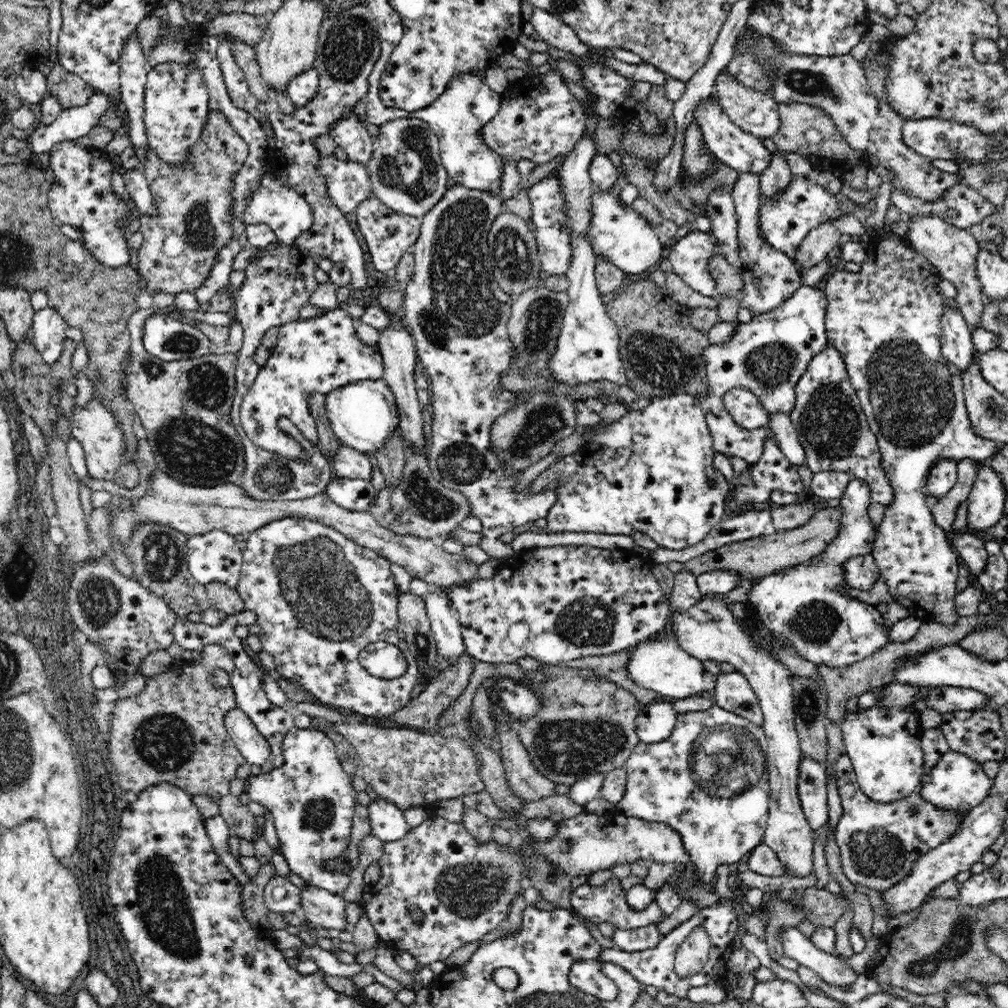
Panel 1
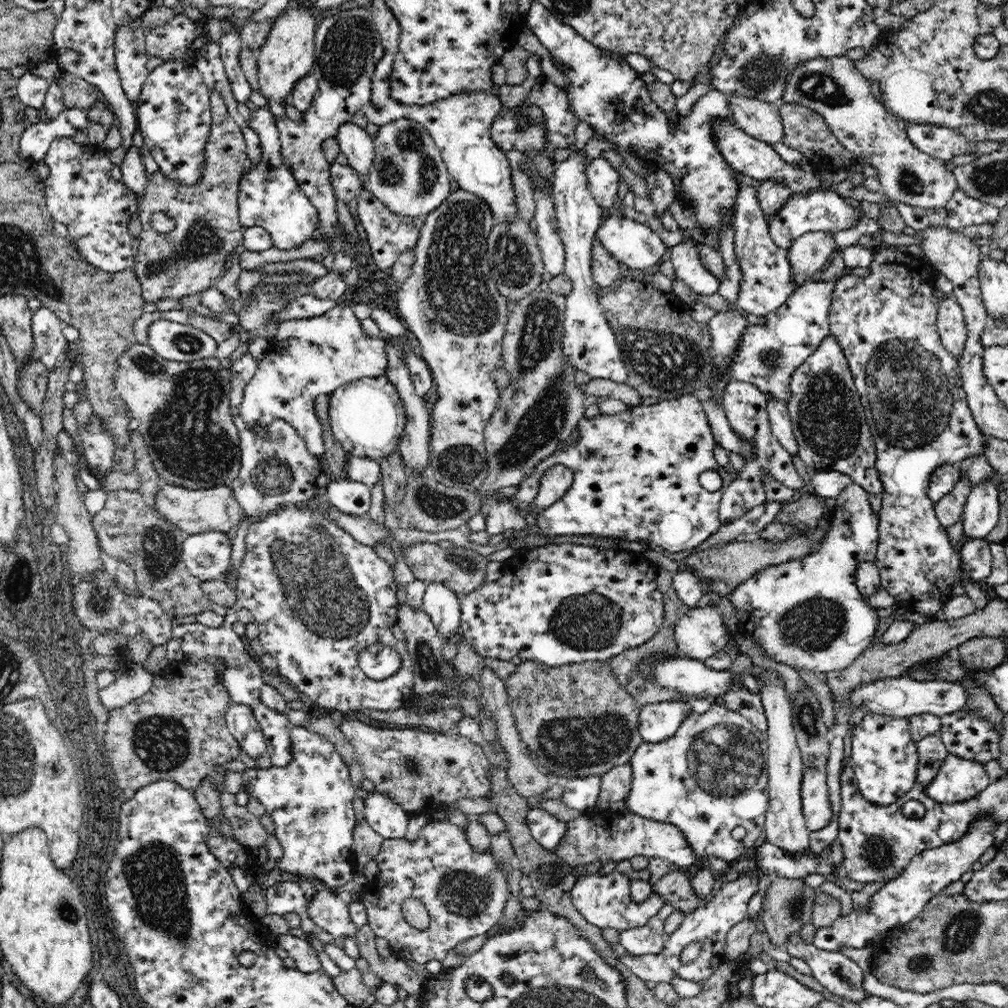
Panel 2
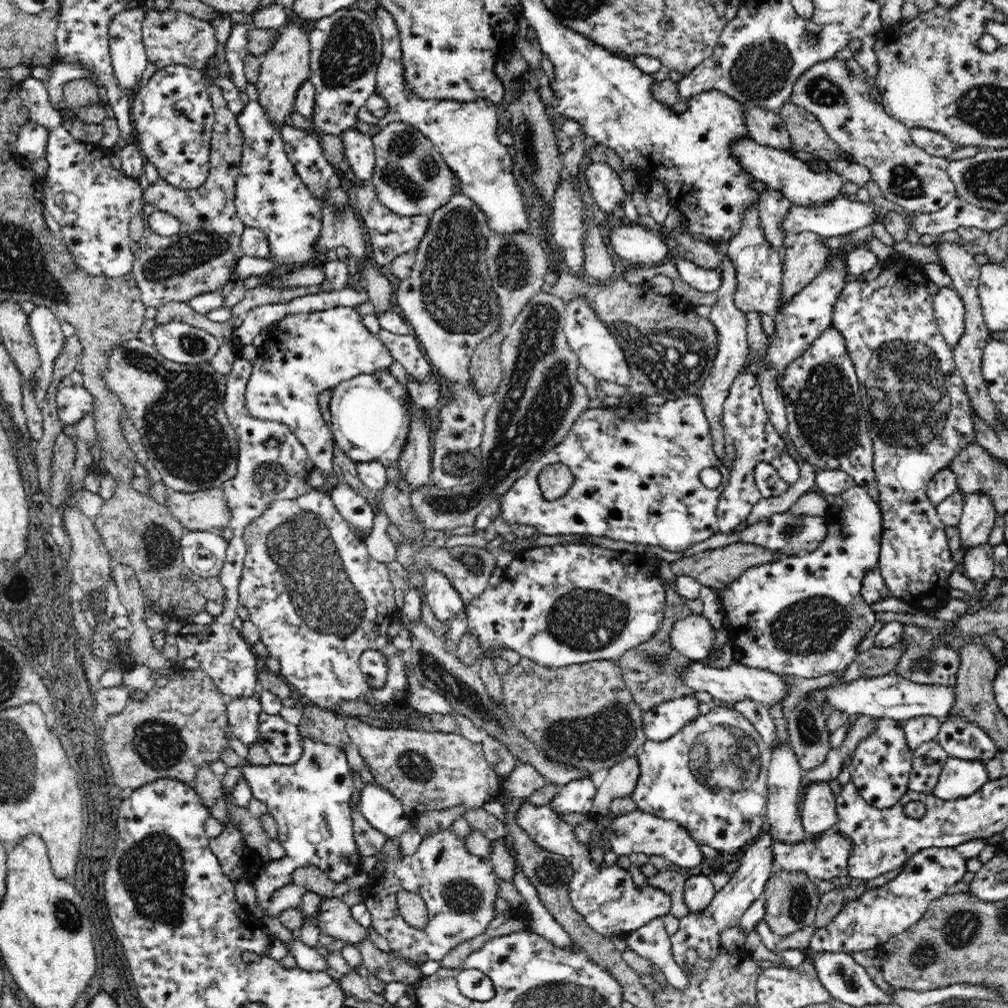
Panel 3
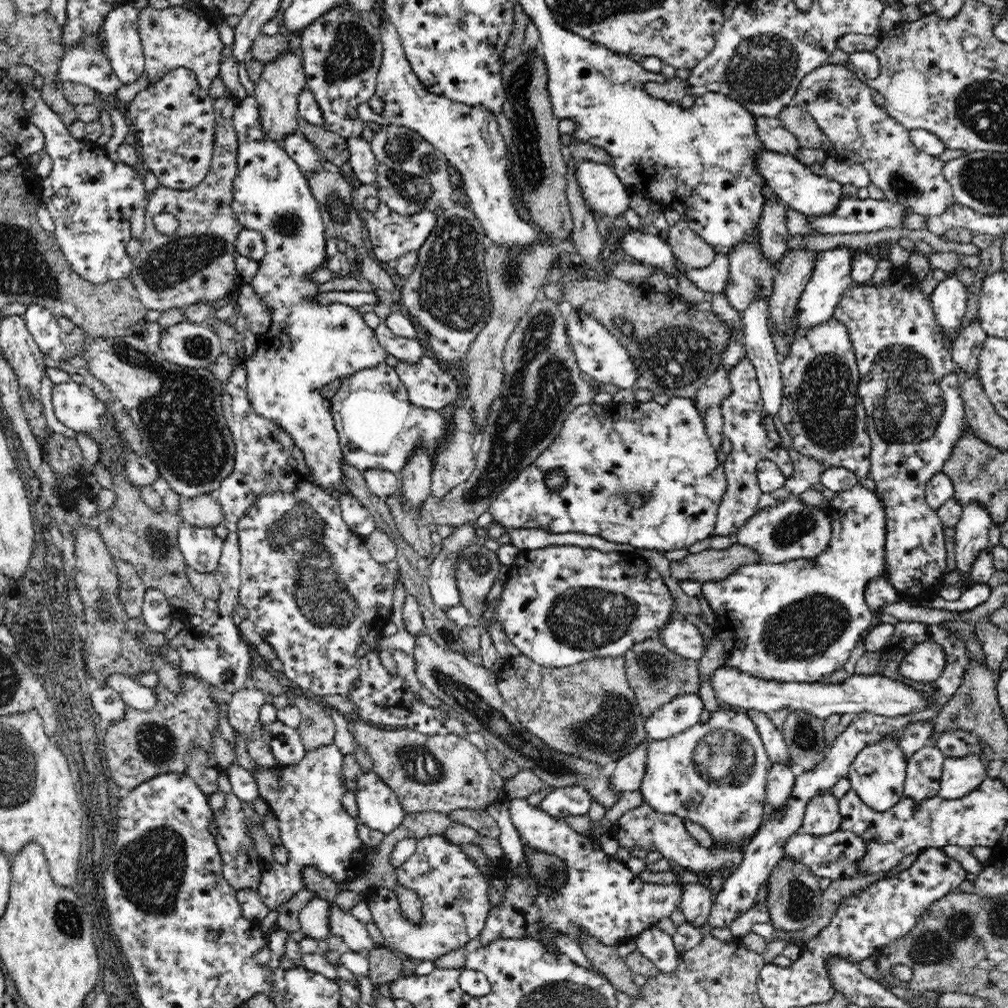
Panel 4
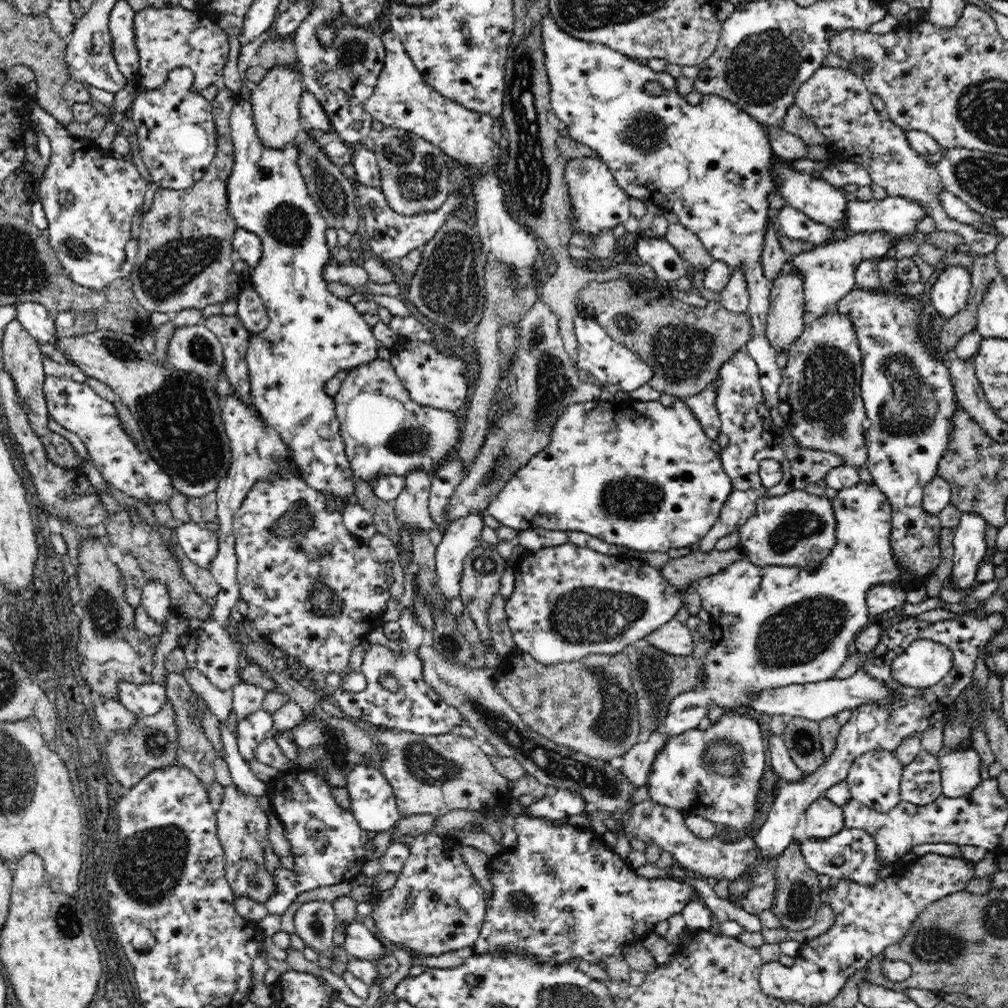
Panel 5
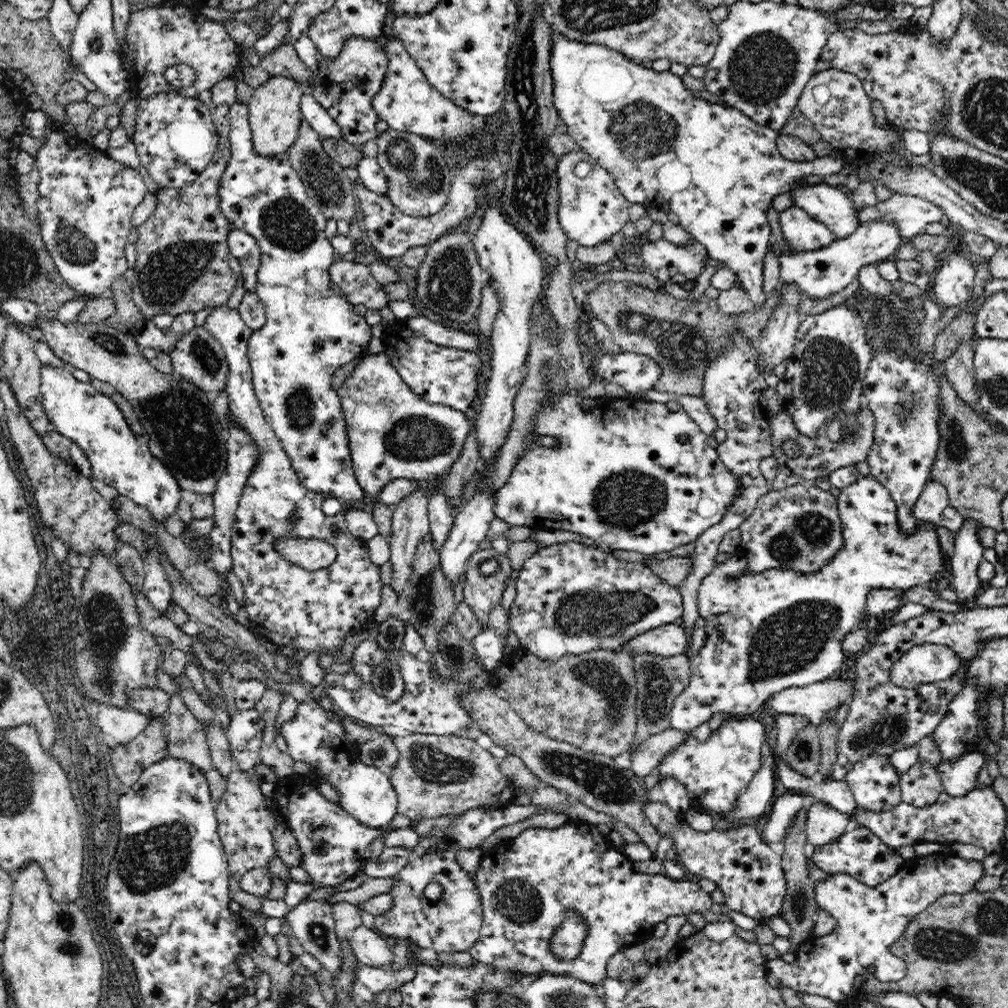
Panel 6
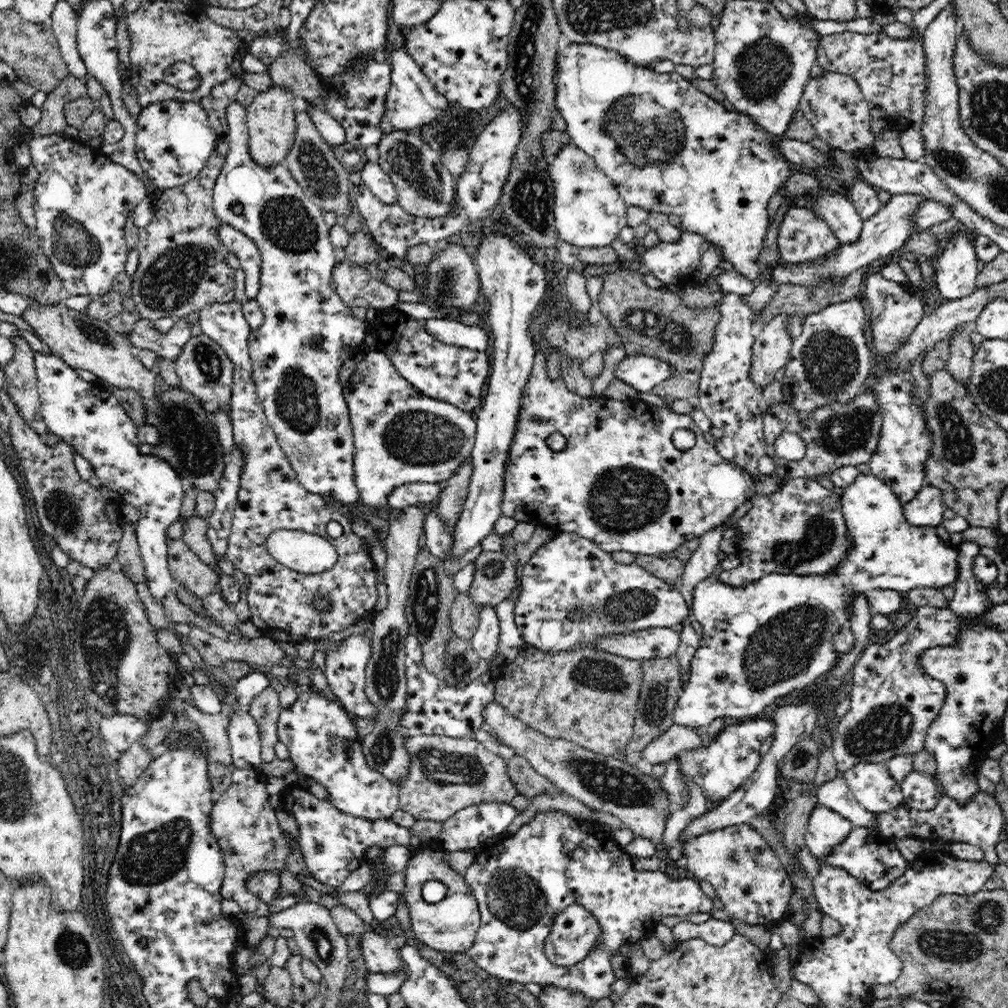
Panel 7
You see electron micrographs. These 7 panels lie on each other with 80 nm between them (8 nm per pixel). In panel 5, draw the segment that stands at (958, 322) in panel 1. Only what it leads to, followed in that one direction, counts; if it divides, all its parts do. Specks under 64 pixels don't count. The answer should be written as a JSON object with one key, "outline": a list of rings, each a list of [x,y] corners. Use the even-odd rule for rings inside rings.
{"outline":[[[963,267],[942,268],[930,292],[936,315],[945,321],[966,306],[971,289],[971,272]]]}

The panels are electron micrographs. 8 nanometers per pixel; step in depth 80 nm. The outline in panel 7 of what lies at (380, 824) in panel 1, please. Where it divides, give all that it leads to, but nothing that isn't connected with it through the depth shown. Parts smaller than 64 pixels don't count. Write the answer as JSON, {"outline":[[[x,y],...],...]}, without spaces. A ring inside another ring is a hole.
{"outline":[[[310,685],[300,687],[296,702],[288,710],[282,710],[276,722],[278,740],[287,746],[289,760],[292,761],[295,769],[303,773],[303,780],[314,779],[318,784],[326,787],[327,800],[336,809],[371,822],[386,820],[386,818],[391,818],[395,810],[399,808],[399,786],[390,779],[384,778],[382,773],[374,770],[367,763],[358,731],[352,721],[353,717],[344,711],[337,699],[324,697],[321,691]]]}

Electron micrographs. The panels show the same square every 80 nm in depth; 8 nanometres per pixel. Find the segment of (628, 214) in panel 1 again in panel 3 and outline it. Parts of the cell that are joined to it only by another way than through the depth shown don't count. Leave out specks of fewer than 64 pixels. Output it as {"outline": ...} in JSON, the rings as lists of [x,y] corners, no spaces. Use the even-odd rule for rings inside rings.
{"outline":[[[625,222],[622,227],[612,229],[608,240],[620,258],[638,267],[665,262],[670,249],[658,232],[648,230],[638,222]]]}

